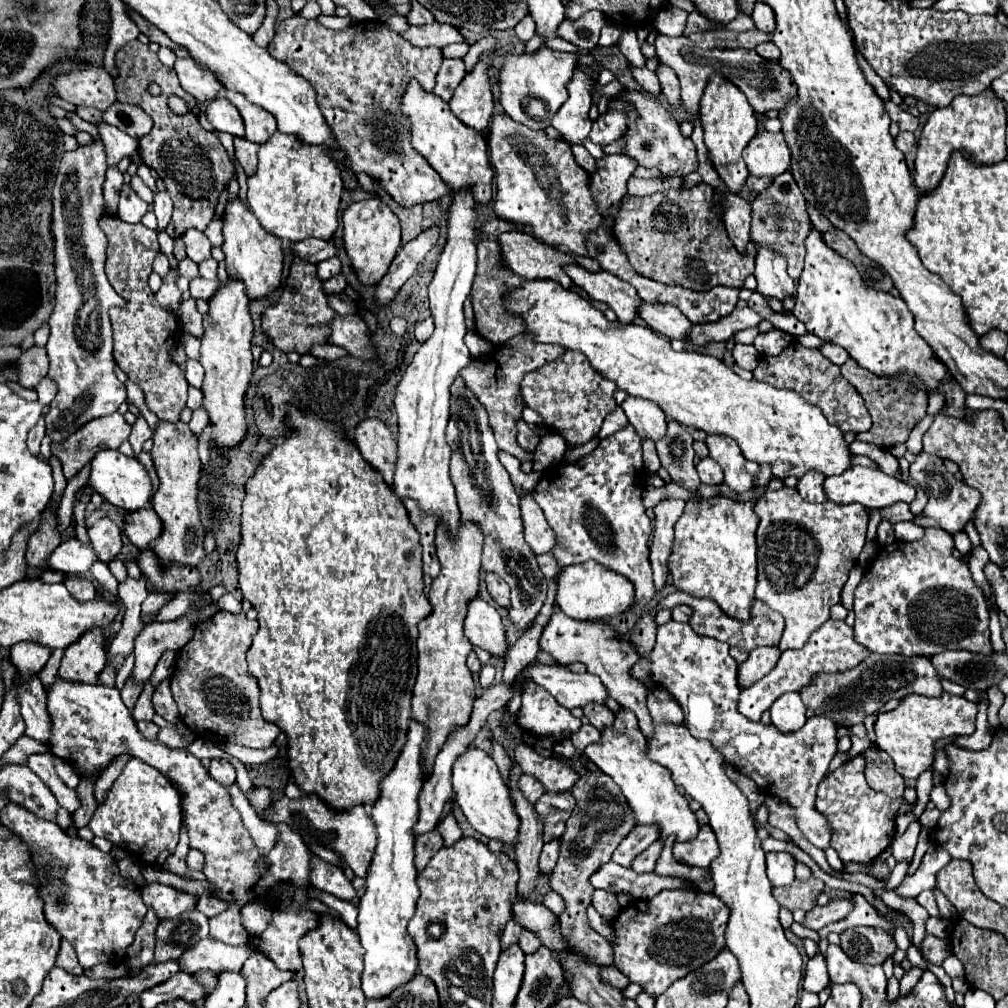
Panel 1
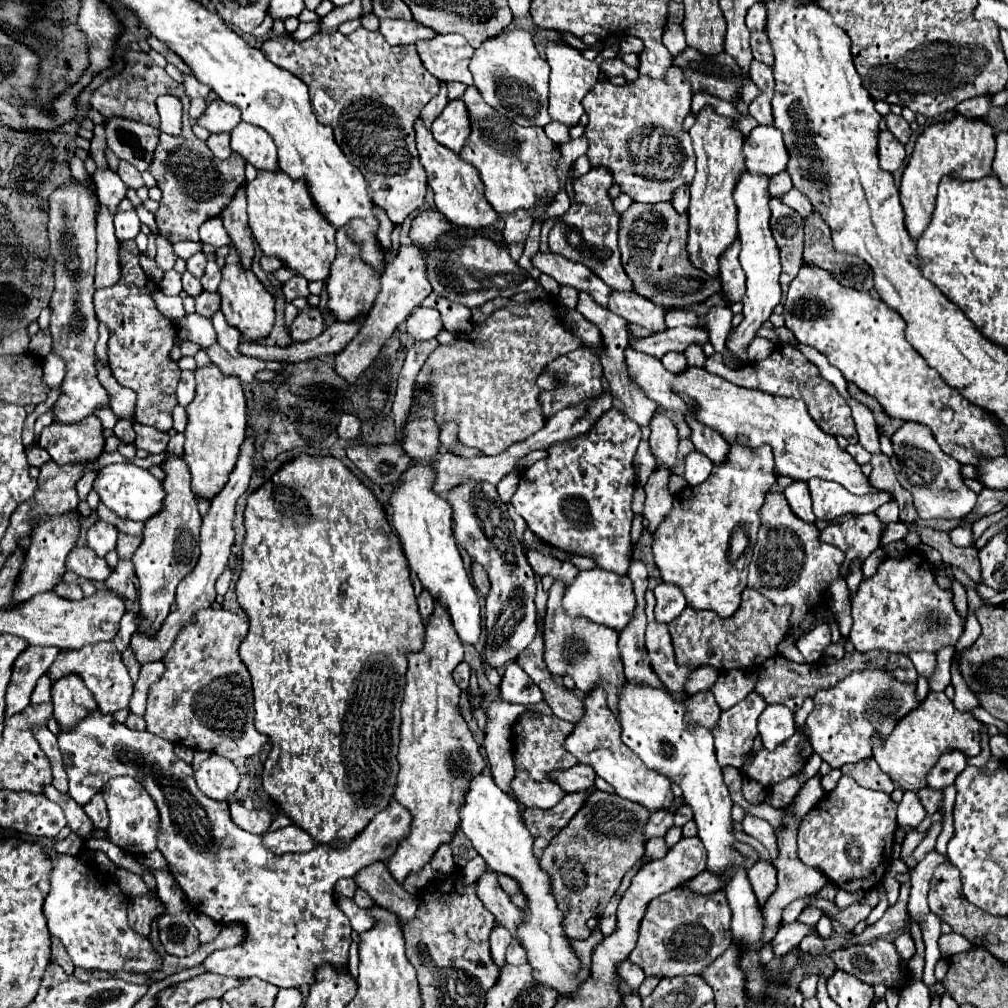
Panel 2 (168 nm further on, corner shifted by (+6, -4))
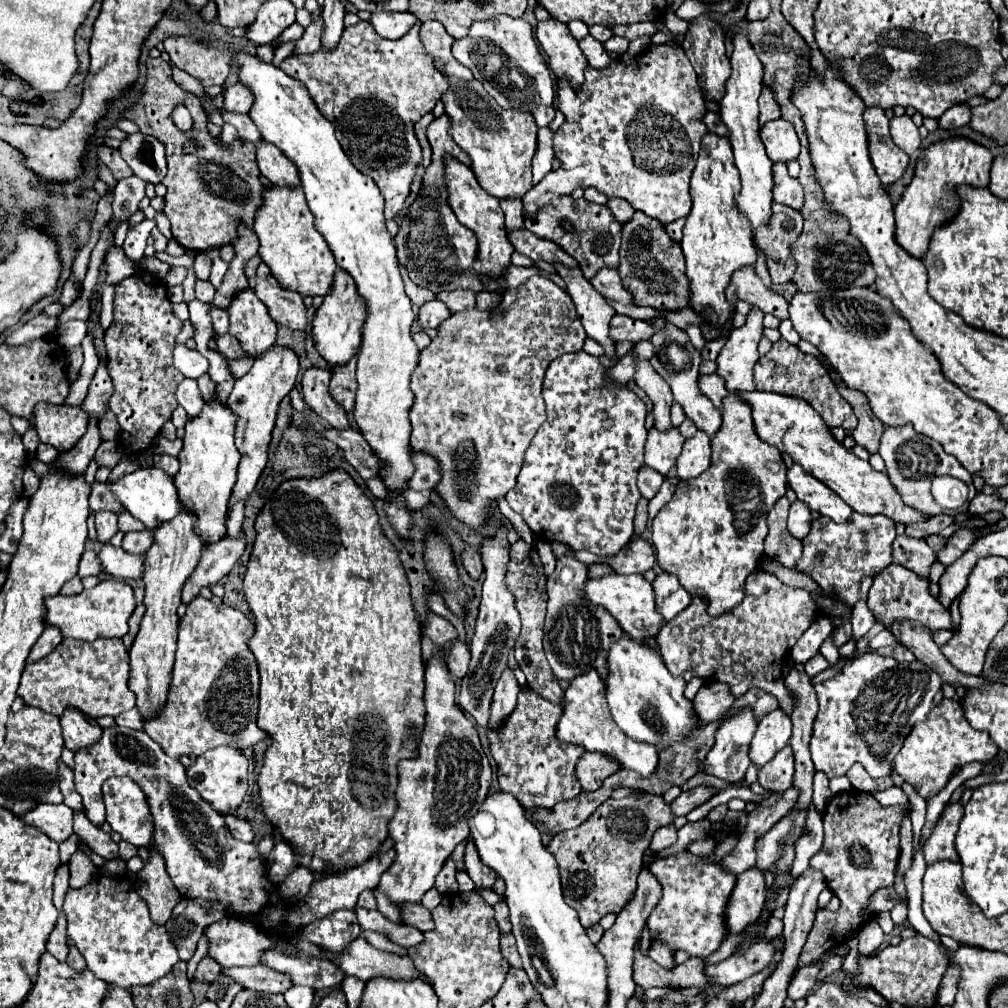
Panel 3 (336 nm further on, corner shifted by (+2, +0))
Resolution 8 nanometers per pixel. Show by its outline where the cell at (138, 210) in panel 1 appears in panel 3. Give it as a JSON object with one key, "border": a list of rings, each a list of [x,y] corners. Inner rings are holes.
{"border":[[[142,220],[140,224],[136,224],[136,226],[132,226],[130,230],[128,230],[128,236],[126,236],[126,240],[124,240],[124,252],[126,252],[126,256],[130,258],[130,260],[140,260],[142,256],[144,256],[144,248],[146,248],[146,240],[148,240],[148,236],[150,236],[150,230],[154,228],[156,224],[152,222],[152,220]]]}

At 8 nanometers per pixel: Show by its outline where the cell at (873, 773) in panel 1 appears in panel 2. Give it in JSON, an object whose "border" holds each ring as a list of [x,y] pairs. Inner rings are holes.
{"border":[[[868,760],[868,762],[858,762],[858,764],[846,764],[842,768],[842,774],[850,776],[856,780],[856,784],[860,784],[862,788],[868,788],[868,790],[880,790],[880,792],[886,792],[886,794],[892,794],[894,792],[894,782],[890,780],[888,774],[884,774],[876,760]]]}

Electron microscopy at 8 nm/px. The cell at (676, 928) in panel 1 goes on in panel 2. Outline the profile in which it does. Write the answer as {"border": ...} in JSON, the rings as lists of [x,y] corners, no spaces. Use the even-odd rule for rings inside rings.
{"border":[[[678,886],[660,898],[652,900],[640,926],[638,944],[628,956],[630,962],[638,964],[646,976],[690,976],[702,972],[712,964],[728,944],[728,924],[732,912],[722,890],[708,896],[696,896],[684,886]]]}

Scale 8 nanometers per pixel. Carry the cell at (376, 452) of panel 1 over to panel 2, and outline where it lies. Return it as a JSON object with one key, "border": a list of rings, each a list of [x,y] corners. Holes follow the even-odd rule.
{"border":[[[342,414],[340,422],[336,426],[336,432],[342,440],[356,440],[358,438],[358,428],[360,428],[360,420],[352,414]]]}

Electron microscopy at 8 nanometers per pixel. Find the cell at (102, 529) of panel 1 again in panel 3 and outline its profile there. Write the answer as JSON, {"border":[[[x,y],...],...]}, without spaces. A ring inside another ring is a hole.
{"border":[[[96,512],[96,532],[98,532],[98,542],[108,544],[110,538],[118,532],[116,514],[112,514],[112,512]]]}

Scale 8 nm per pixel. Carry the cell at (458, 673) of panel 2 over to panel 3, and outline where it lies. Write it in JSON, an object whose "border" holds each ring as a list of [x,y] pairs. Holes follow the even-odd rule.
{"border":[[[456,642],[448,654],[448,670],[454,678],[464,678],[468,674],[468,664],[470,664],[470,650],[466,644]]]}

